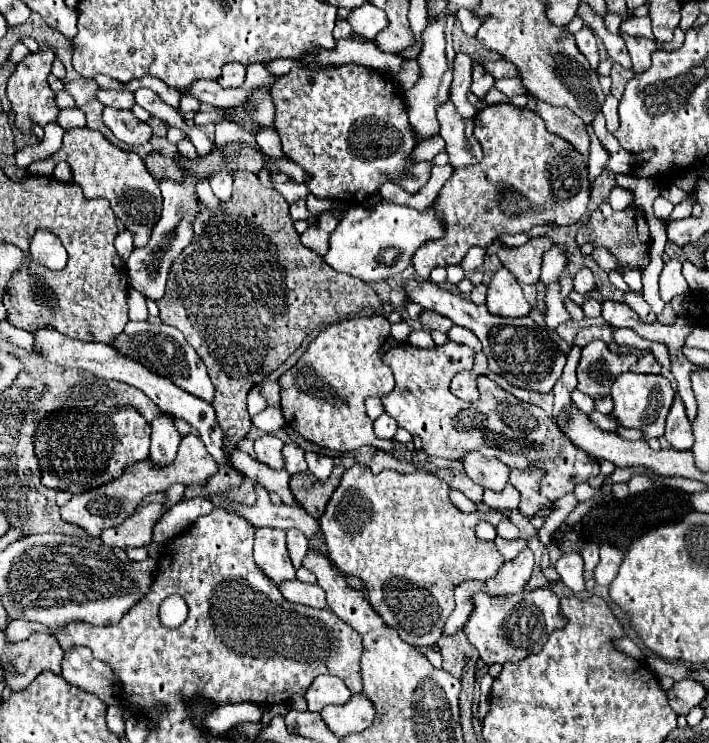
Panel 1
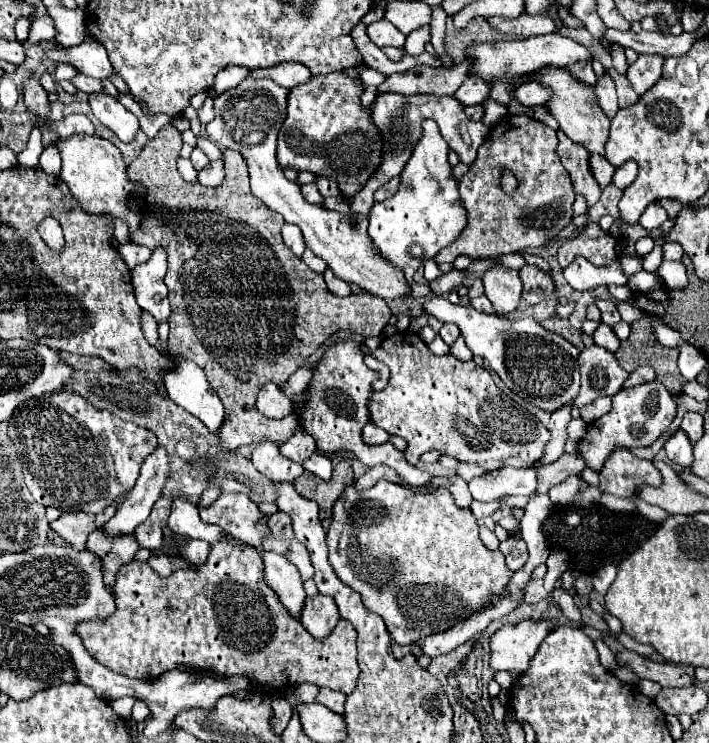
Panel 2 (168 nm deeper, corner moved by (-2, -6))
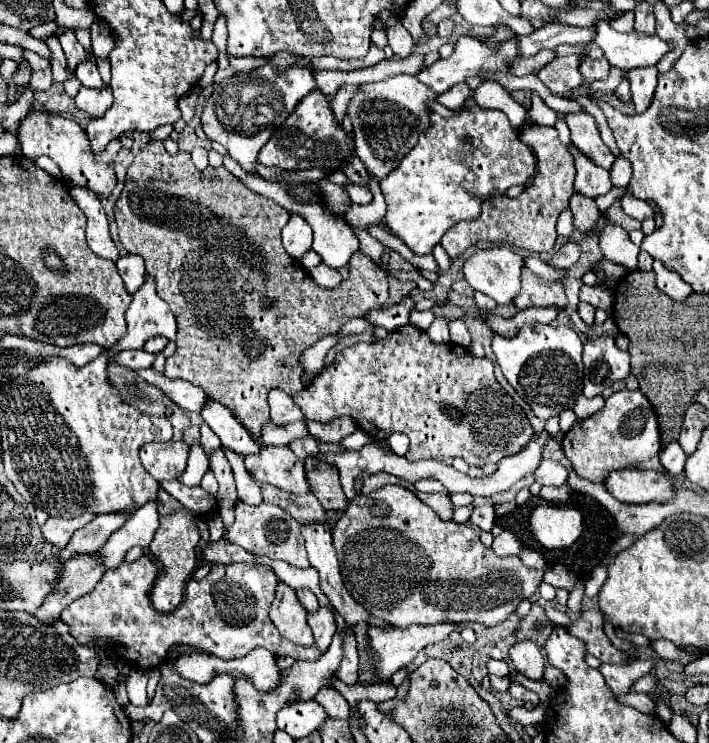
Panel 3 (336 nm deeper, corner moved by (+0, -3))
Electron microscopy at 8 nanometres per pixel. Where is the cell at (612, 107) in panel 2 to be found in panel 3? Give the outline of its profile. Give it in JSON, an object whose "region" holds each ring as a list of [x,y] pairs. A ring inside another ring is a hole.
{"region":[[[582,58],[580,60],[580,70],[582,70],[582,76],[584,76],[584,84],[590,86],[596,80],[606,80],[608,78],[610,64],[606,62],[606,58],[600,58],[600,60]]]}

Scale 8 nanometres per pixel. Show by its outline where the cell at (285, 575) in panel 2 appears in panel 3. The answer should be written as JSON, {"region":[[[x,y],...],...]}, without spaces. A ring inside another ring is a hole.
{"region":[[[278,582],[276,598],[270,606],[270,620],[278,632],[300,646],[312,646],[312,630],[306,624],[306,610],[300,604],[296,590],[284,582]]]}

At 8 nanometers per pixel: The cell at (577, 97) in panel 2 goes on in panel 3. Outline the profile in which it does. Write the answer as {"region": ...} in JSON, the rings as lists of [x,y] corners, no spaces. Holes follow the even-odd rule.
{"region":[[[580,110],[574,114],[566,114],[564,120],[572,132],[572,142],[578,146],[578,150],[584,152],[594,164],[610,170],[610,166],[614,162],[614,154],[602,142],[594,116],[588,114],[586,110]]]}

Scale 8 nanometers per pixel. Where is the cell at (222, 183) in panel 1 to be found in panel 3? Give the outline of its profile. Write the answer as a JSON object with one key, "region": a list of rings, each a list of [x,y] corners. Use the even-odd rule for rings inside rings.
{"region":[[[194,148],[192,150],[192,162],[202,172],[208,168],[208,150],[206,148]]]}

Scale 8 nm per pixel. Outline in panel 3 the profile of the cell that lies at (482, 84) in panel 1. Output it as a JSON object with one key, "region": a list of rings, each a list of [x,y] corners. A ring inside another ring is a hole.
{"region":[[[460,82],[458,86],[454,86],[454,90],[448,90],[446,94],[440,94],[438,96],[438,102],[446,108],[452,108],[452,110],[458,110],[464,106],[466,98],[472,94],[472,88],[466,84],[466,82]]]}

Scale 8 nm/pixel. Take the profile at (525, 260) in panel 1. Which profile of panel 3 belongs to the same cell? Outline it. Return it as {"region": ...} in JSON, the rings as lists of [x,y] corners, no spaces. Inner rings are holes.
{"region":[[[522,268],[522,290],[518,298],[514,298],[514,306],[518,310],[530,306],[556,306],[564,308],[568,304],[562,286],[548,286],[546,280],[534,276],[528,268]]]}

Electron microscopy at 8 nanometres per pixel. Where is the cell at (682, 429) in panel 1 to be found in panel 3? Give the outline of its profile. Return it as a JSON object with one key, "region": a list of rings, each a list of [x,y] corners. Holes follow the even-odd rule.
{"region":[[[670,442],[668,446],[664,446],[660,450],[660,462],[662,466],[672,474],[672,476],[678,476],[682,470],[684,470],[684,462],[686,462],[686,454],[682,450],[682,446],[678,442]]]}

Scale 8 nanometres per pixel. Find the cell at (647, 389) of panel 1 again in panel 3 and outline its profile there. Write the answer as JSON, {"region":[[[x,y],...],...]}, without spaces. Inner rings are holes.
{"region":[[[620,390],[606,398],[606,406],[594,416],[576,422],[564,436],[562,448],[578,476],[590,482],[602,482],[606,470],[638,466],[660,452],[660,426],[654,406],[640,390]]]}

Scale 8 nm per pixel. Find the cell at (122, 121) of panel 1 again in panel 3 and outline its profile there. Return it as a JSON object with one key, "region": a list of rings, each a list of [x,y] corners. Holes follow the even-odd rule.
{"region":[[[82,86],[74,98],[76,106],[88,112],[92,118],[102,118],[102,114],[114,104],[114,96],[108,88],[86,88]]]}

